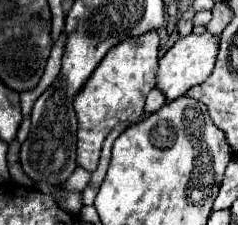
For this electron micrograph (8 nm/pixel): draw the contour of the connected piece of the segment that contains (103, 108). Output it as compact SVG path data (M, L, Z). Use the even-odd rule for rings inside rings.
M147 32L135 40L125 40L117 44L97 66L85 88L75 98L75 112L79 118L77 130L77 162L89 172L95 172L99 162L101 144L107 134L119 122L135 124L143 116L143 106L147 92L155 88L155 70L157 70L157 50L159 50L159 36L157 32ZM137 40L137 42L135 42Z

